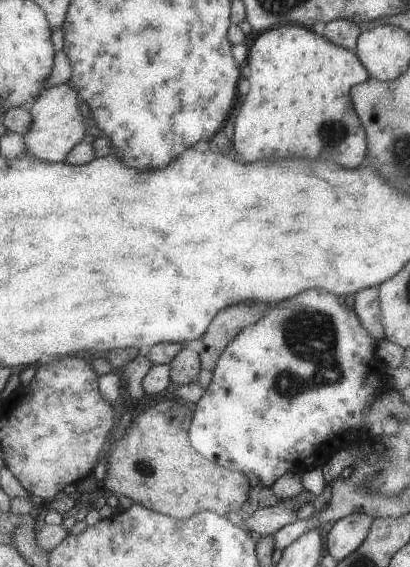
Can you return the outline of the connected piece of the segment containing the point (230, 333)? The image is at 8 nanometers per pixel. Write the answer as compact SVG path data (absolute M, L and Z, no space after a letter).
M243 301L243 303L226 307L217 315L202 340L204 344L200 351L202 368L198 384L203 389L206 390L212 384L217 362L221 359L221 354L229 347L229 343L243 329L261 321L271 308L259 301Z

